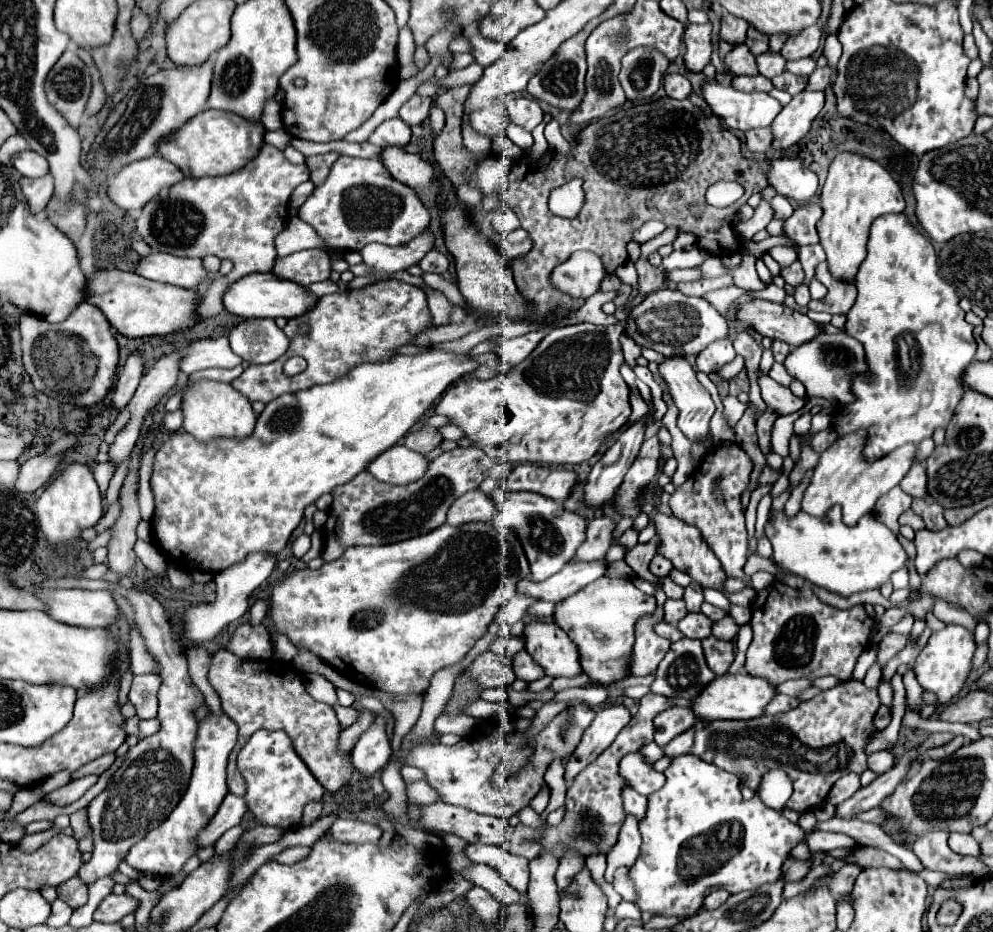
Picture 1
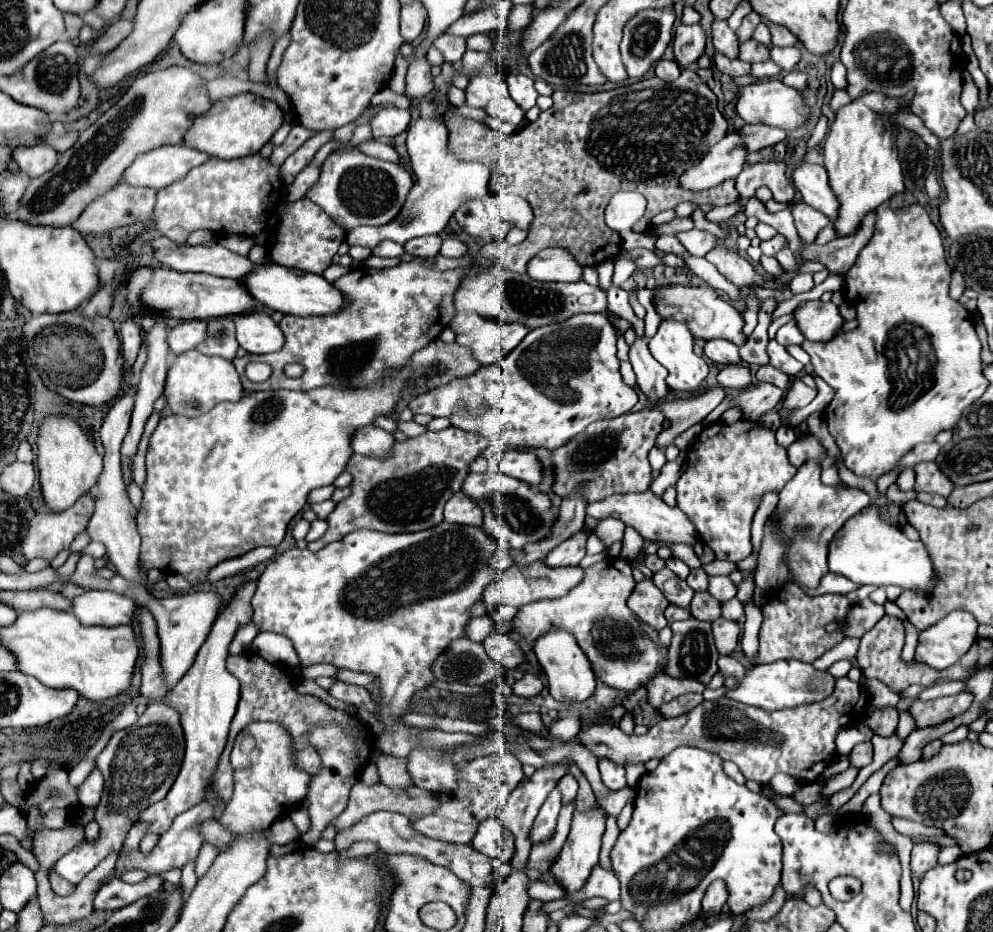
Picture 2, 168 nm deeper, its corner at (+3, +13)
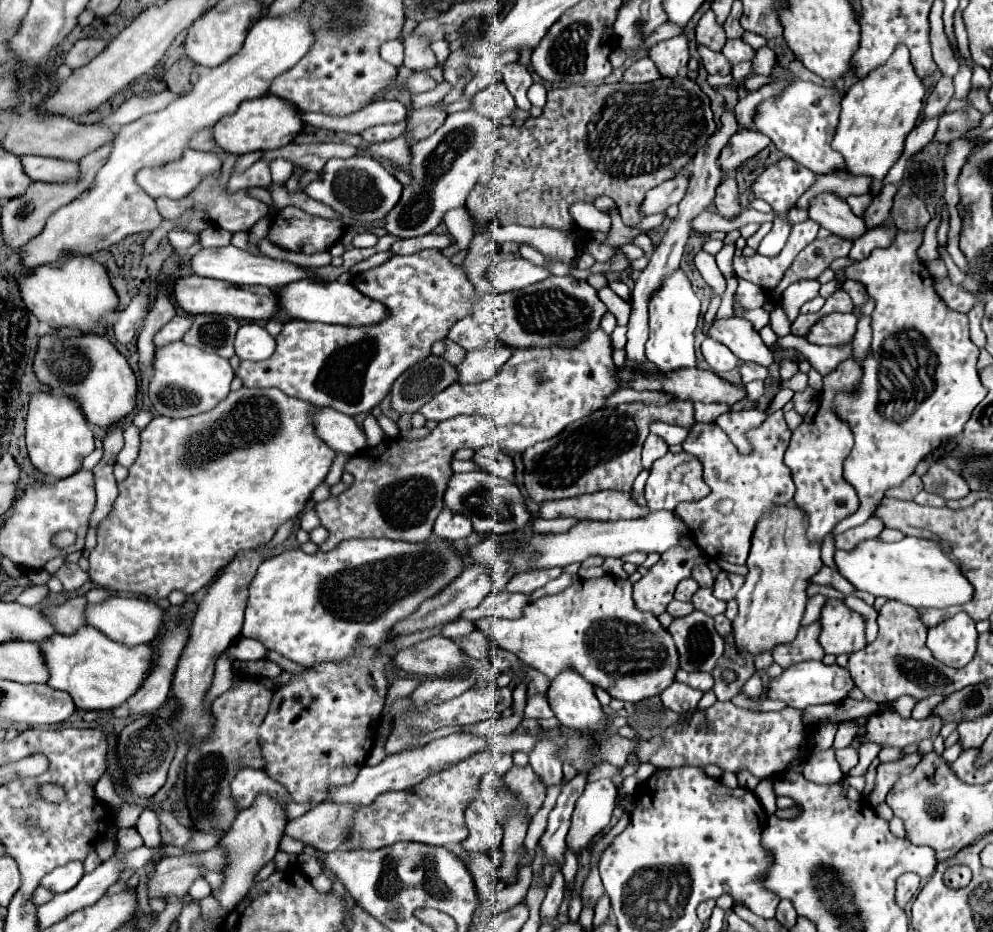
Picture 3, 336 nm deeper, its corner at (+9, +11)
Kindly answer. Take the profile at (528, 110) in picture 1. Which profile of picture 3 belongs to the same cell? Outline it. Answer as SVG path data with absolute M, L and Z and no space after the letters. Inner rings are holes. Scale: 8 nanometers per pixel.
M512 62L512 64L506 64L502 66L502 76L504 76L504 82L508 86L508 92L514 96L516 100L516 106L520 110L526 110L530 112L532 104L530 100L526 98L526 90L532 86L532 72L528 70L528 66L524 64L518 64L518 62Z

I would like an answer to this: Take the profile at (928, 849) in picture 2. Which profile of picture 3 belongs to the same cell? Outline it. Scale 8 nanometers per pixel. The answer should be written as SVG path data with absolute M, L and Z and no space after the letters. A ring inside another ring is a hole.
M908 872L908 874L902 874L898 878L898 886L896 886L896 904L900 904L902 908L908 904L908 900L918 892L920 888L920 876Z

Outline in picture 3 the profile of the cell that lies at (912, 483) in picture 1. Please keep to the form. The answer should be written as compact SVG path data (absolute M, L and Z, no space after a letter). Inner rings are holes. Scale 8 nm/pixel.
M944 462L932 464L928 474L922 476L922 482L924 482L924 490L934 492L946 500L958 500L970 492L968 484L960 480L958 474L952 472Z

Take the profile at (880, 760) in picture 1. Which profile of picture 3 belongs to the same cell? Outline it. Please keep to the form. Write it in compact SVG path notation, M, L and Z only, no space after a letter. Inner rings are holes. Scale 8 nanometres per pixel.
M848 746L848 748L836 750L834 756L836 756L836 760L838 760L838 764L840 764L844 774L848 774L848 770L858 764L858 750L856 750L856 746Z

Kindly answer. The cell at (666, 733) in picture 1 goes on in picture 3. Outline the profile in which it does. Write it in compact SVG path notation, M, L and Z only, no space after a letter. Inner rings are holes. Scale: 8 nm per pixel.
M674 682L672 686L668 686L664 692L662 692L662 702L668 710L674 710L678 714L684 714L688 710L694 710L698 700L702 698L702 692L696 690L696 688L690 688L688 684L680 684L680 682Z

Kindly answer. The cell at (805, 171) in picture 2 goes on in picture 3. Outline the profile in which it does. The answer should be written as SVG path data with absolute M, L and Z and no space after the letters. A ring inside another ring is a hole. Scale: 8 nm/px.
M820 194L816 200L812 200L808 212L812 220L840 238L856 240L866 232L864 220L854 216L848 204L834 194Z

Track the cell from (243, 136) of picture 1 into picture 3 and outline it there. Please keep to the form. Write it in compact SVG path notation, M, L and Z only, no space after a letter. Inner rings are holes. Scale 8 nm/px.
M262 96L260 100L246 100L240 104L236 114L226 116L220 124L214 126L214 140L230 154L246 154L256 150L272 150L290 144L304 128L300 112L296 104L280 98L280 96Z

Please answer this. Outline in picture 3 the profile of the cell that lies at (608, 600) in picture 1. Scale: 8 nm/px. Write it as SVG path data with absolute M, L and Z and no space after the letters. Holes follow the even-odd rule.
M606 574L598 580L574 580L564 592L554 596L544 596L528 608L524 608L524 616L514 620L502 618L484 618L474 622L480 632L494 638L498 646L514 652L524 664L546 674L550 680L556 678L564 670L572 670L580 674L592 686L604 688L612 698L624 702L640 702L644 698L652 698L662 694L672 682L674 674L680 668L680 656L676 652L676 644L670 632L658 622L656 616L648 612L640 612L632 600L630 580Z

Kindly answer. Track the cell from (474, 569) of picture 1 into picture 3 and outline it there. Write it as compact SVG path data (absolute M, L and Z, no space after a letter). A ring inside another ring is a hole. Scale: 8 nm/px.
M432 538L424 544L410 544L410 542L396 542L396 540L348 540L348 542L342 542L340 546L336 546L332 552L318 552L318 554L306 554L300 548L288 550L288 552L282 552L278 556L272 556L268 560L264 560L258 566L256 576L248 584L248 600L246 600L246 610L244 610L242 636L260 640L266 648L276 650L284 658L288 658L296 664L302 664L302 666L310 666L314 662L326 662L326 660L346 660L346 658L354 656L354 646L378 646L382 640L386 640L388 632L394 628L396 622L410 616L410 612L414 612L426 598L438 594L462 570L464 570L462 554L456 552L450 542L444 542L444 540L438 540L438 538Z

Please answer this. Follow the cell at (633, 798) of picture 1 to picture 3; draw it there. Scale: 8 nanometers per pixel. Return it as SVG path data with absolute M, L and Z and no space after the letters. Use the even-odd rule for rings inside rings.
M596 780L586 784L580 800L572 814L572 826L568 832L568 846L578 854L584 846L590 846L592 838L598 836L612 818L616 808L616 786L612 780Z

